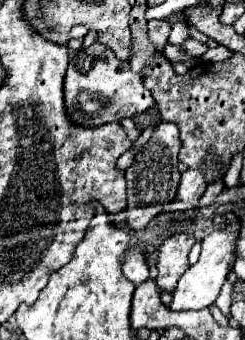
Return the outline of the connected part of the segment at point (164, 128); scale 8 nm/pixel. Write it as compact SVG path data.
M158 122L152 138L148 144L136 152L132 166L128 168L126 176L126 186L128 186L128 206L124 210L126 216L126 226L130 230L142 230L148 226L148 222L164 210L164 204L172 202L176 194L176 184L180 178L178 172L178 150L180 150L180 134L178 126L172 122Z

